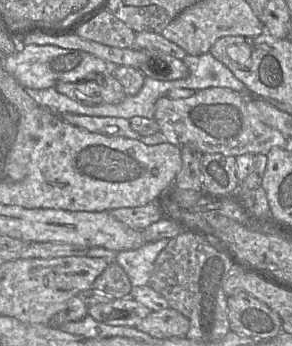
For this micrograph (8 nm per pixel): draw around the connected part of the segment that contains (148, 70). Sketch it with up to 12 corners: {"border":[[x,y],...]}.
{"border":[[138,49],[138,69],[160,81],[189,76],[182,60]]}

